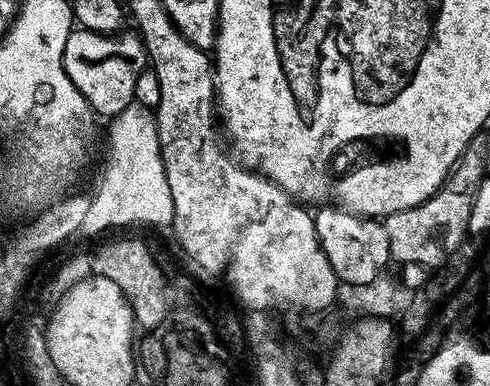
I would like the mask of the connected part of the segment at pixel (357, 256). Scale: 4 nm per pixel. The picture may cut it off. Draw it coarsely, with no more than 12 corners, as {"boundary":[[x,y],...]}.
{"boundary":[[339,206],[316,233],[345,285],[385,275],[390,238],[376,218]]}

